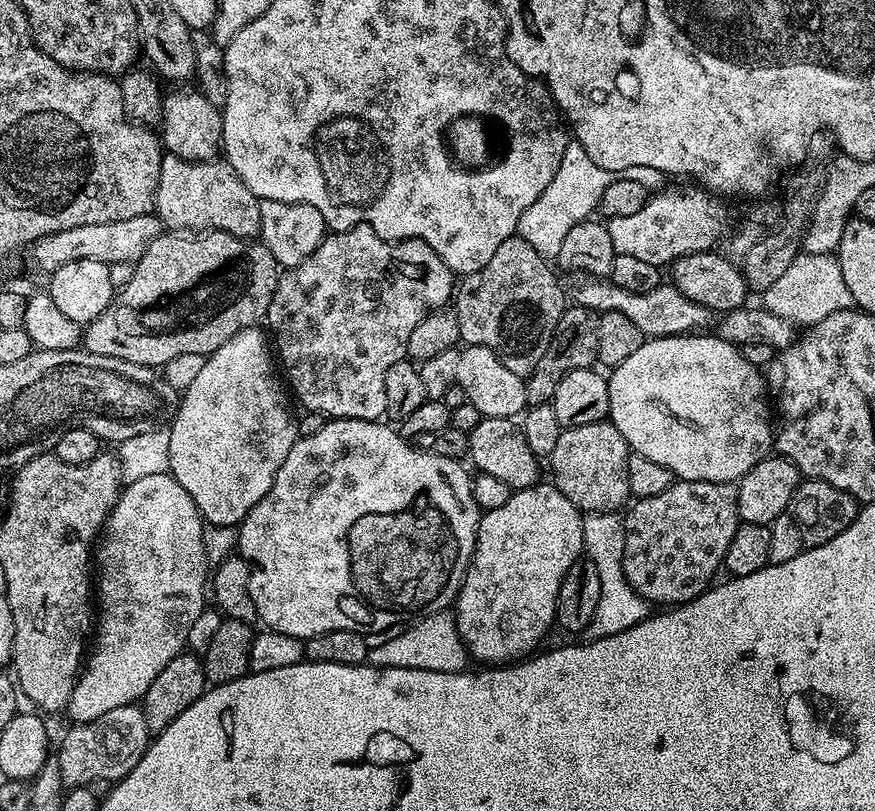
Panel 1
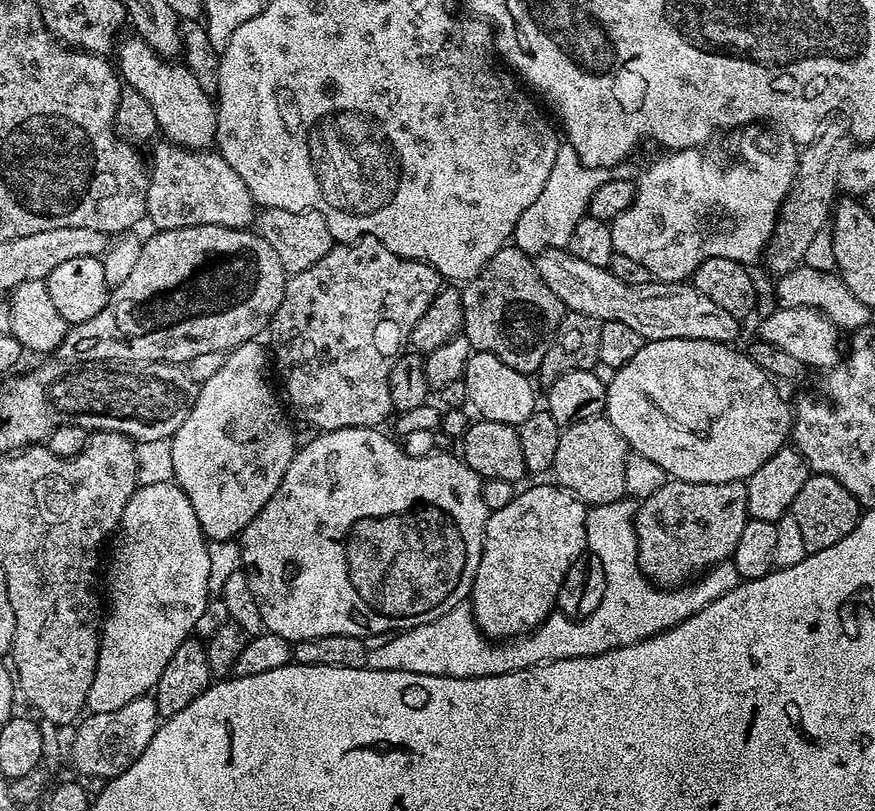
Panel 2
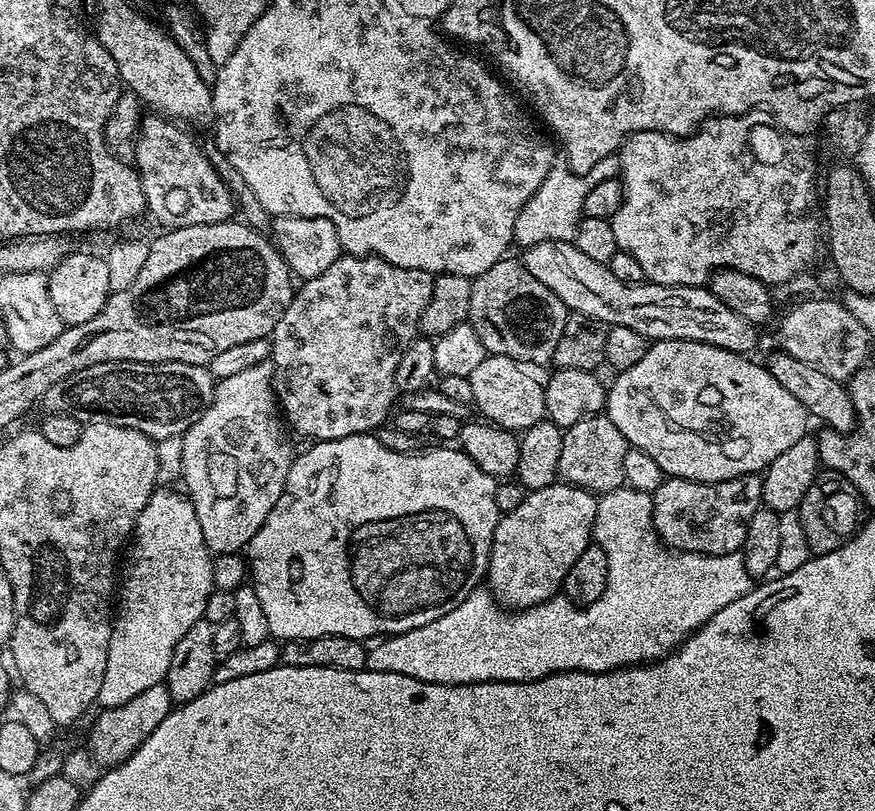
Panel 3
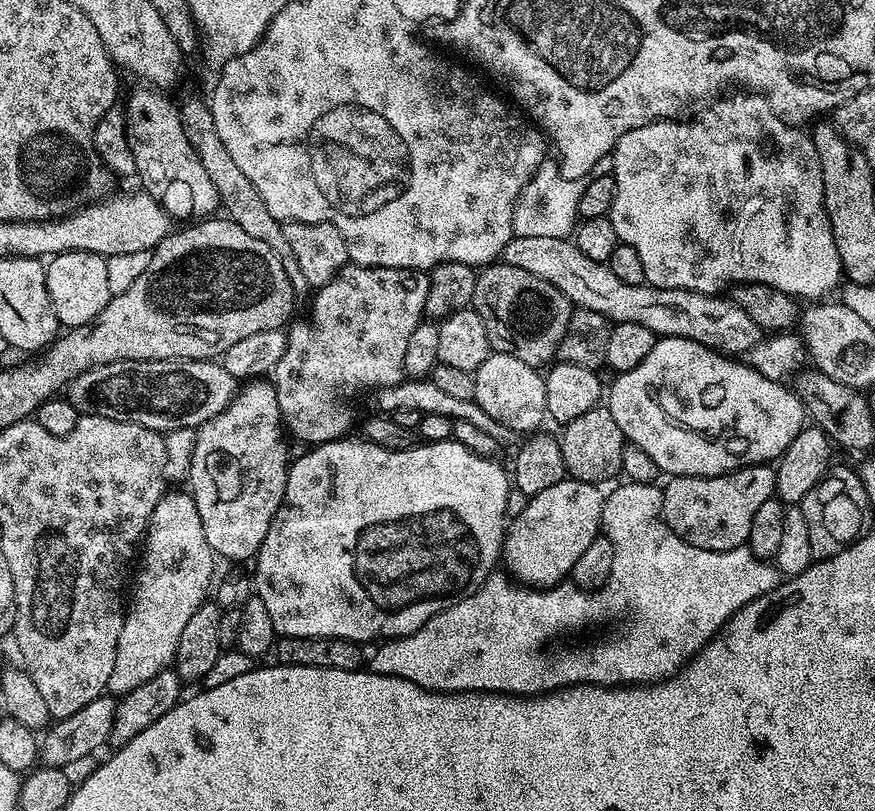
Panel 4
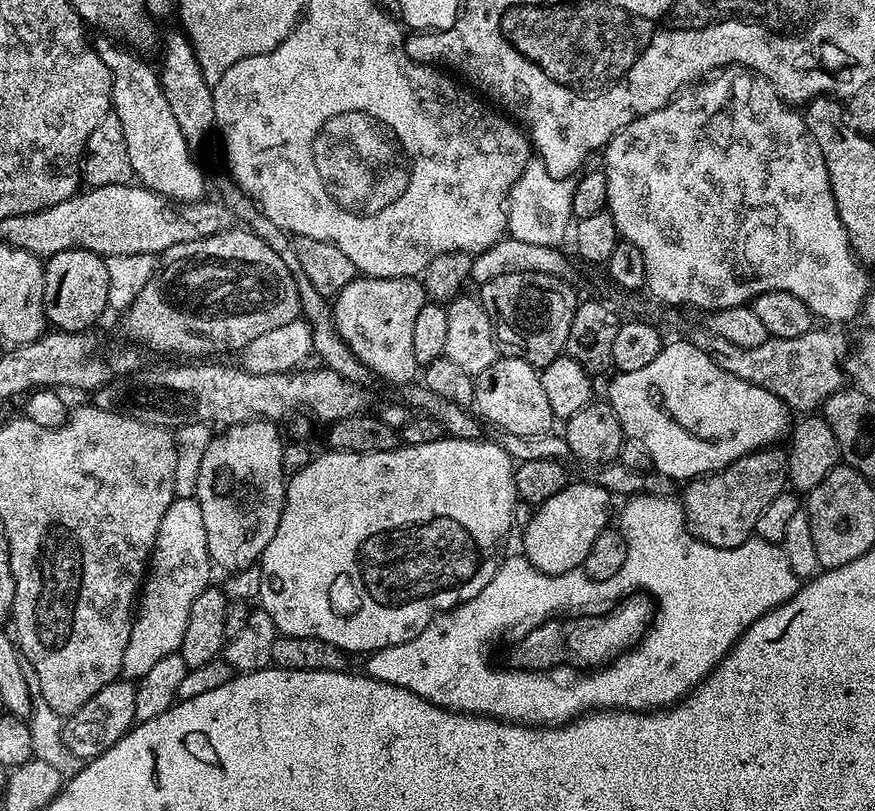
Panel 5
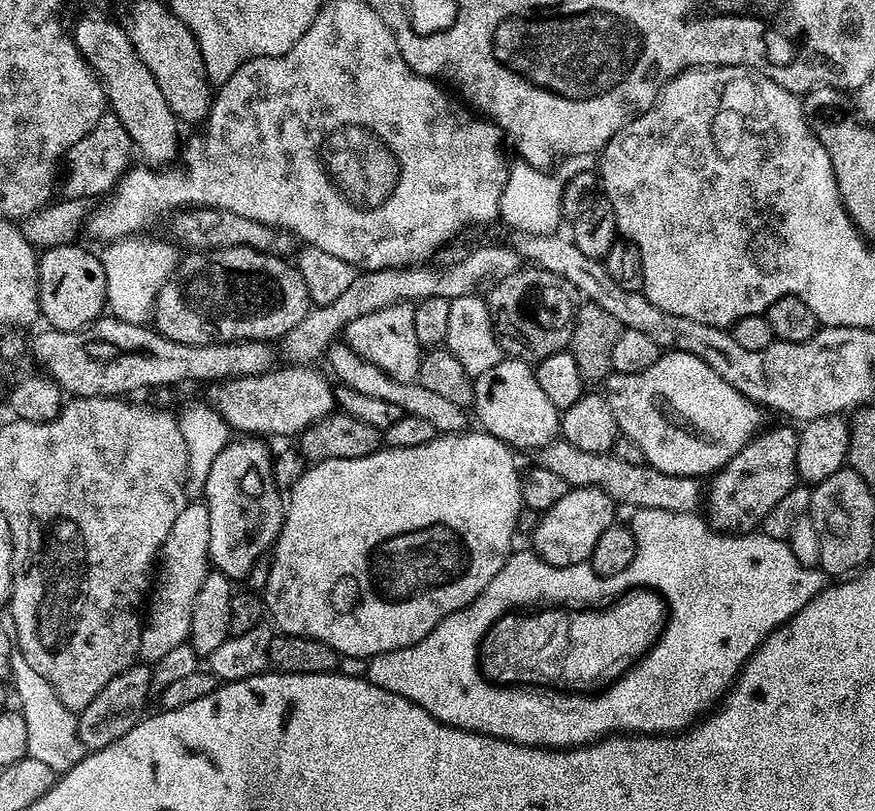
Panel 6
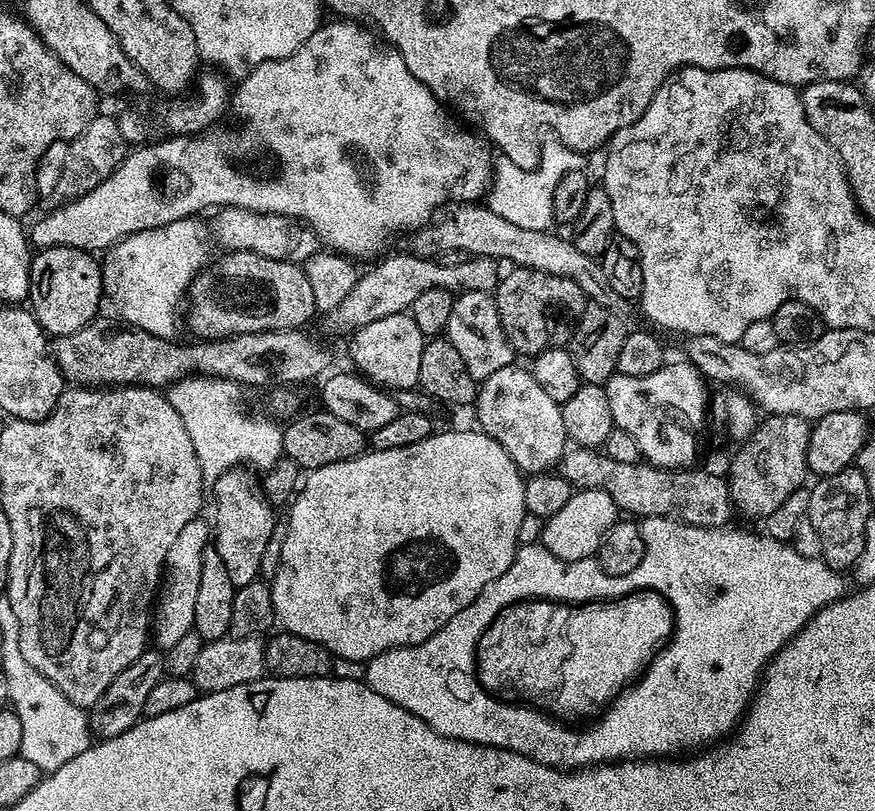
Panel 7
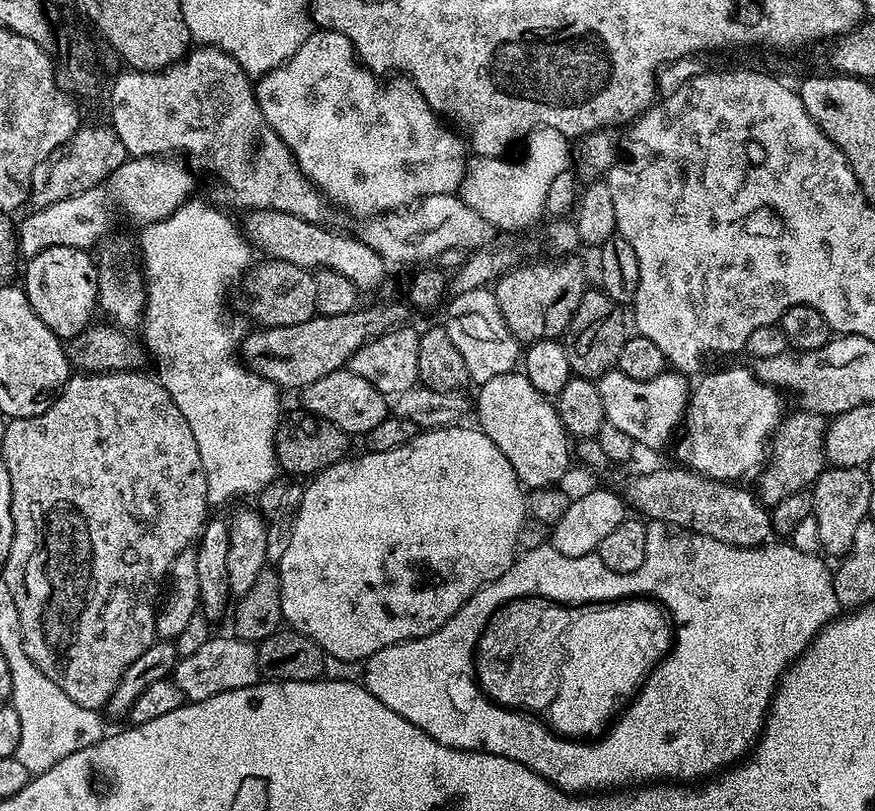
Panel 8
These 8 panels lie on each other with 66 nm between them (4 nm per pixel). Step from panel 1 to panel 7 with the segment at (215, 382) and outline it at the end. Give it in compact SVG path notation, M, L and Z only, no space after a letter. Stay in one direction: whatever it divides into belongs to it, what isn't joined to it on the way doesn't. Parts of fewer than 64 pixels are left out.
M235 468L215 477L216 524L214 520L214 547L230 574L230 582L237 588L246 586L259 577L259 566L266 544L278 521L271 502L267 500L257 473L244 468Z

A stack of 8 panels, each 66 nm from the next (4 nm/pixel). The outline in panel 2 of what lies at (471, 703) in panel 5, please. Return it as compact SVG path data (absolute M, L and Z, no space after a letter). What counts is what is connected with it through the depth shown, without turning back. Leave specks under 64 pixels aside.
M625 498L618 502L609 504L593 504L590 512L605 528L595 529L594 536L604 540L598 545L598 551L602 558L602 566L606 570L606 594L594 610L584 620L571 620L569 616L562 615L558 610L547 616L531 632L521 636L513 636L507 640L497 642L489 639L481 632L471 607L467 603L454 606L442 618L434 618L434 622L419 624L413 628L403 629L395 634L389 635L388 641L383 646L377 646L375 650L368 650L367 667L374 670L402 670L410 674L430 674L431 676L449 676L450 678L474 678L476 676L493 676L494 674L506 674L523 668L533 668L546 662L554 662L562 658L582 658L583 656L597 656L606 650L614 650L622 646L630 646L639 640L650 638L659 632L665 632L678 622L693 616L698 610L702 610L710 602L722 598L736 585L741 583L740 575L731 562L715 564L703 574L697 575L691 582L685 582L679 586L657 586L644 575L640 569L640 563L636 560L636 510L637 505L631 499Z

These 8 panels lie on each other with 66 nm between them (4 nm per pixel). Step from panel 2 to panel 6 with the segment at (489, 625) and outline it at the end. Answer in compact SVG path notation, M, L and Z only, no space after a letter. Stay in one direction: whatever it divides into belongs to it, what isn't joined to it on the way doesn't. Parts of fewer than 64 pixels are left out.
M569 487L566 494L554 506L539 517L537 528L530 535L531 547L550 566L574 566L591 561L598 538L617 519L618 504L600 488Z

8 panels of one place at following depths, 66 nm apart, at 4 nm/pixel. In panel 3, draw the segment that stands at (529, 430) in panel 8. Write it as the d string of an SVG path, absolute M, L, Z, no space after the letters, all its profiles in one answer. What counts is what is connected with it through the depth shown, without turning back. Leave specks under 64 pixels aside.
M491 354L485 355L483 362L479 363L477 367L467 376L470 386L474 389L474 398L472 404L474 405L481 417L487 423L496 424L500 428L509 428L514 433L521 433L525 428L529 428L538 422L545 419L546 413L544 410L544 384L541 381L536 381L531 376L527 367L521 366L517 361L506 358L505 356L494 356Z

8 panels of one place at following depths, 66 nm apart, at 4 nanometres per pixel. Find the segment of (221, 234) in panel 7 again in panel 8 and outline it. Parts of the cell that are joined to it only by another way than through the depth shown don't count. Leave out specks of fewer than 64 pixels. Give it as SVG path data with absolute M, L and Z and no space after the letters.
M250 212L243 219L245 240L257 253L265 252L263 255L267 259L290 262L309 270L337 272L342 274L342 278L348 278L357 290L376 288L384 280L386 261L355 235L343 236L340 232L324 228L323 223L311 224L285 212Z

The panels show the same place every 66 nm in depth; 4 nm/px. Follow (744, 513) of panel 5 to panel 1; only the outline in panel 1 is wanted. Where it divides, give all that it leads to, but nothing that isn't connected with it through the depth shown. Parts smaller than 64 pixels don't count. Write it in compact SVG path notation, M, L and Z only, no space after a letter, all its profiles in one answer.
M677 479L662 494L636 500L627 512L622 558L626 582L644 600L660 604L656 606L687 604L707 592L712 575L721 571L734 530L742 523L732 482Z

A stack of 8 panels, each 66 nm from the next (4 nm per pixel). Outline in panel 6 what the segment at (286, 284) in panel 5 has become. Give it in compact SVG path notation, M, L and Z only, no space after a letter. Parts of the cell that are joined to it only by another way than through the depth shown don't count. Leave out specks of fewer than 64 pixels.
M234 246L233 248L209 248L207 250L192 250L187 253L189 256L179 261L172 277L160 287L160 292L156 296L156 306L154 309L154 327L157 332L161 332L166 338L174 342L186 342L187 344L229 344L235 340L263 340L265 342L279 341L281 336L298 326L302 318L310 311L310 301L306 282L302 282L302 274L287 259L271 256L269 252L259 252L254 248L246 246Z

